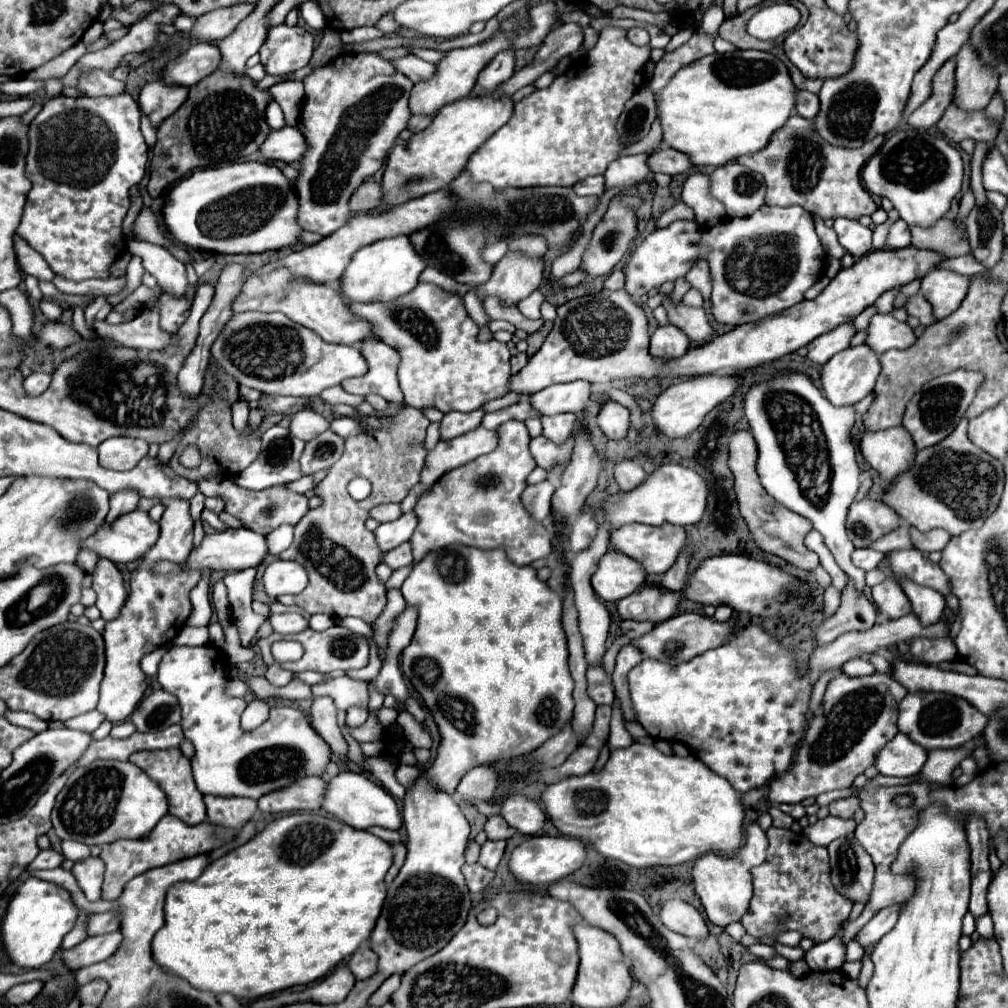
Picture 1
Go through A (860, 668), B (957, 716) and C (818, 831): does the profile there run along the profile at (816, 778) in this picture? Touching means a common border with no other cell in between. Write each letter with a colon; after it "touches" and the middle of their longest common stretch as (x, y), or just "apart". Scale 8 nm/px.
A: touches (856, 676)
B: touches (898, 712)
C: apart

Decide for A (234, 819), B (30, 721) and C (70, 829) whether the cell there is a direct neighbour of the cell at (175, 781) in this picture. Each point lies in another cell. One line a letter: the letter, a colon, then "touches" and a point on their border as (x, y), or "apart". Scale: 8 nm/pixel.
A: touches (204, 807)
B: apart
C: touches (152, 781)

